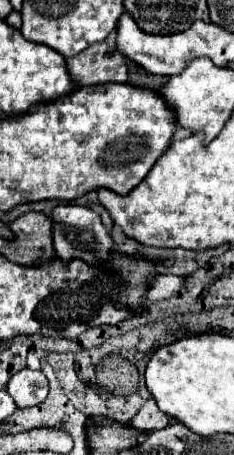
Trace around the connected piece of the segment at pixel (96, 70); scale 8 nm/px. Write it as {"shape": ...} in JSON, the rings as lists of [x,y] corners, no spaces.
{"shape":[[[99,42],[83,50],[81,54],[67,58],[69,72],[83,86],[95,86],[105,82],[127,82],[125,58],[109,42]]]}

